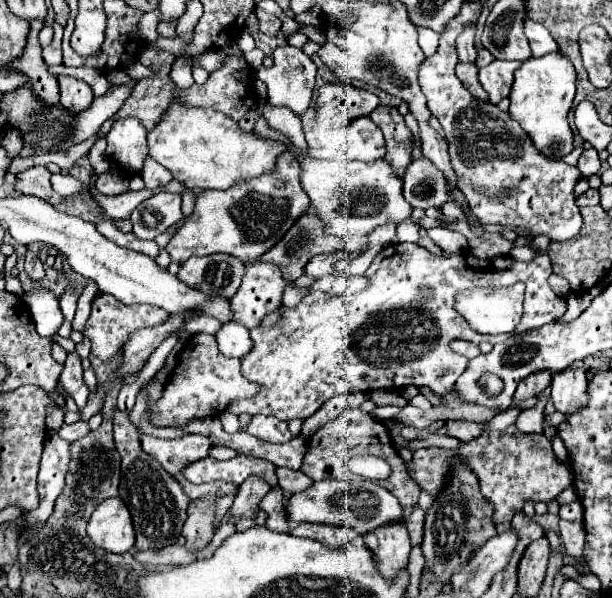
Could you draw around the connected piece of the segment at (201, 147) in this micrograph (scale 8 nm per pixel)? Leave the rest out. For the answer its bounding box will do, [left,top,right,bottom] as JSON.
[147,57,287,189]

